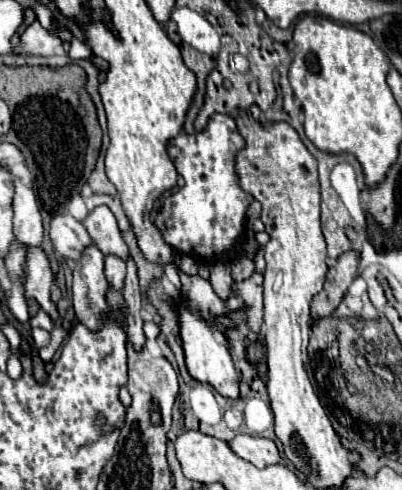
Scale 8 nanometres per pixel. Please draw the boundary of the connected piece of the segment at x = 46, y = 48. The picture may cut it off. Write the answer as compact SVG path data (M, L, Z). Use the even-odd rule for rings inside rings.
M39 21L31 23L25 33L21 35L21 51L25 55L55 55L55 49L63 45L63 41L59 37L53 37L47 33L47 29L43 29L39 25Z

